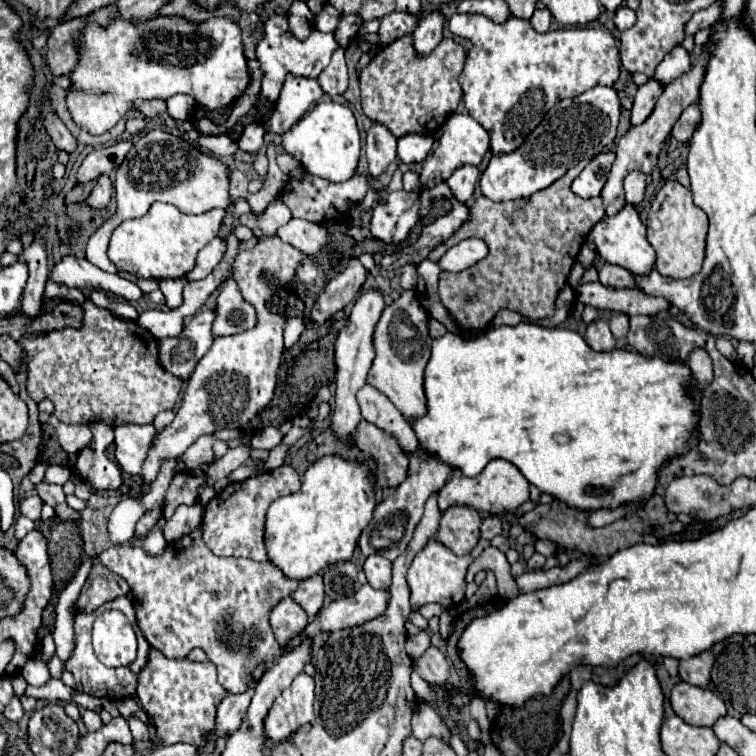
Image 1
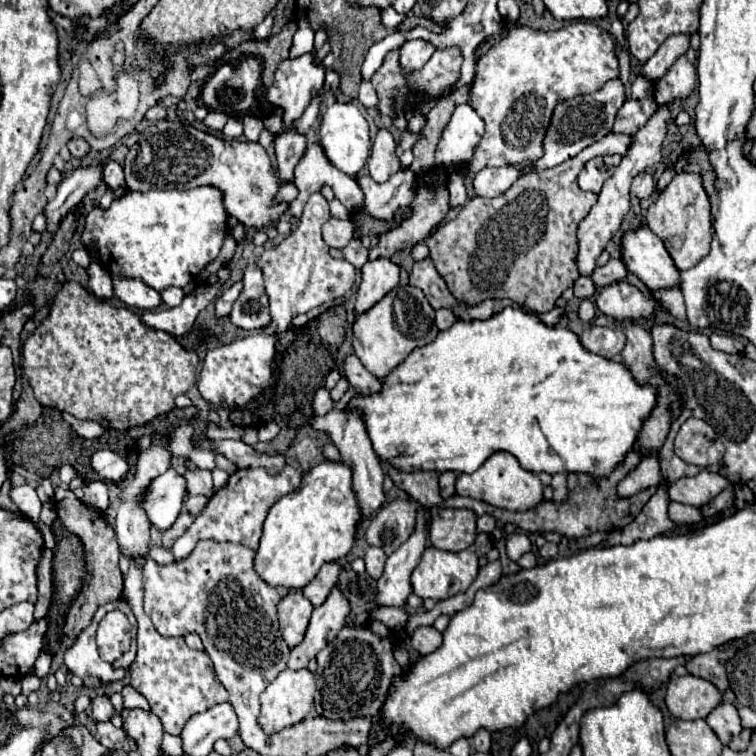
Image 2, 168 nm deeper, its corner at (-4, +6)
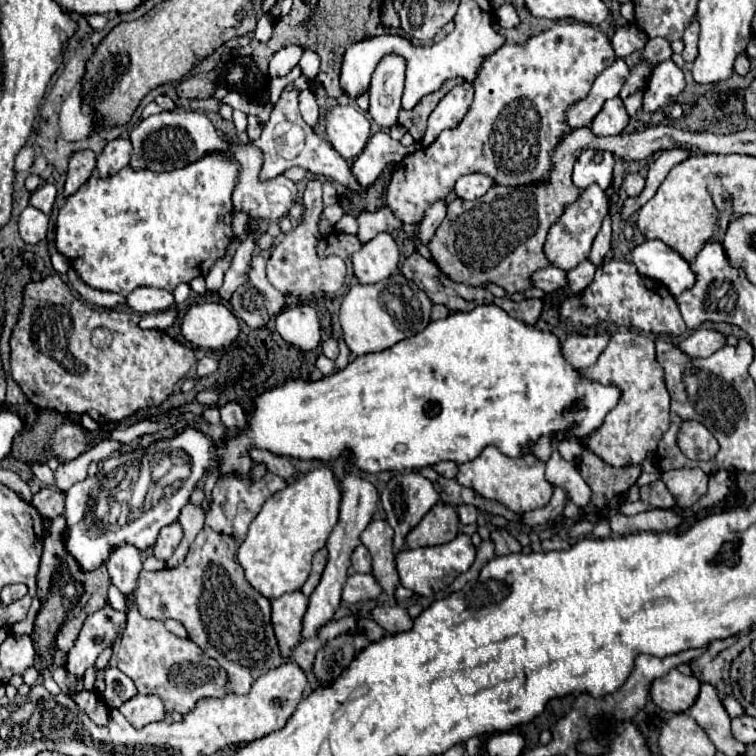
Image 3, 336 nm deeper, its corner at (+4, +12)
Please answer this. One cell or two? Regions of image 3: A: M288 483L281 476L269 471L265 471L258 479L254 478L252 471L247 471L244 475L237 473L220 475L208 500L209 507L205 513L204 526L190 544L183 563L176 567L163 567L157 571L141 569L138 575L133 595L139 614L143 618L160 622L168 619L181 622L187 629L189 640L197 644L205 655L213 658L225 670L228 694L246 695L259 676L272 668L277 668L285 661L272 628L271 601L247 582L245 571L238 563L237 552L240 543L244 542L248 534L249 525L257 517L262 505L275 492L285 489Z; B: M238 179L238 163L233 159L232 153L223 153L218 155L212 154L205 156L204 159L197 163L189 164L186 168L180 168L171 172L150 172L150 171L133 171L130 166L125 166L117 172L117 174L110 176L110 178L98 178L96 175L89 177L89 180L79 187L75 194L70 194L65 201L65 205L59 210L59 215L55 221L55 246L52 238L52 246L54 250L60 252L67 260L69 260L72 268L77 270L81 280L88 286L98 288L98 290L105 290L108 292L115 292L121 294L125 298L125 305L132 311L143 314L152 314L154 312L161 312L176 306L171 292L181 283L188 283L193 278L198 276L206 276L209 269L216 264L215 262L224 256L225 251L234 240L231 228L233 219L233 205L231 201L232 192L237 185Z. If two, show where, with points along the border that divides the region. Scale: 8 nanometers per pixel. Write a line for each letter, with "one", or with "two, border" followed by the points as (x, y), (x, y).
A: two, border (204, 525), (206, 524), (221, 533), (227, 533), (239, 543)
B: two, border (170, 292), (158, 287), (141, 285), (133, 288), (124, 297)

